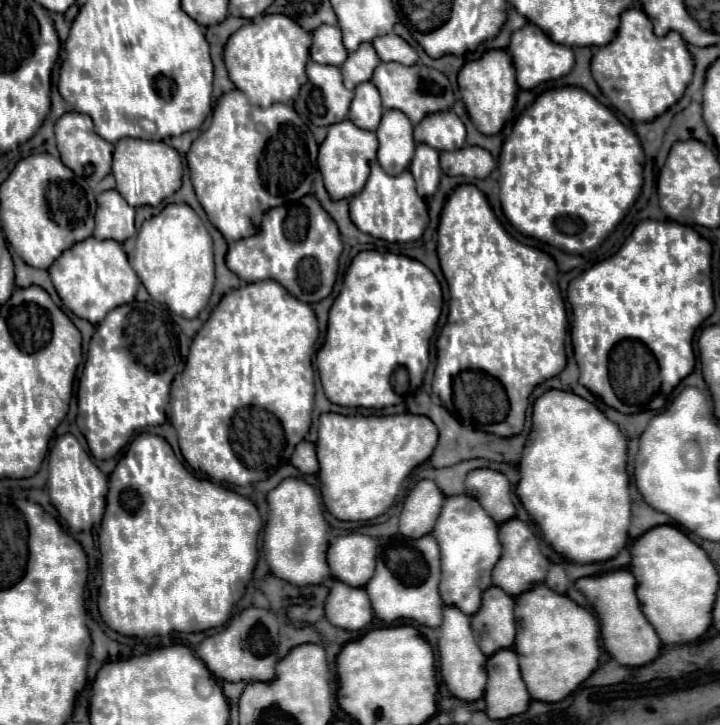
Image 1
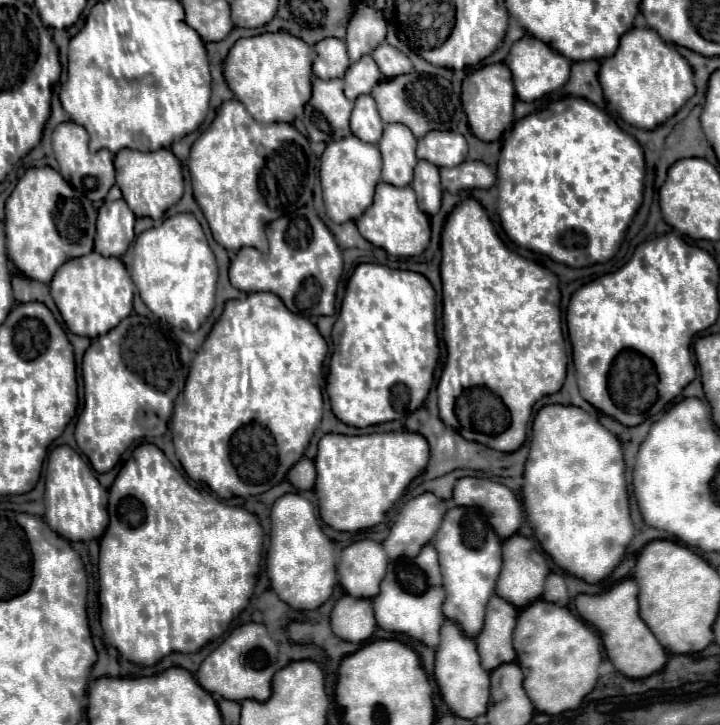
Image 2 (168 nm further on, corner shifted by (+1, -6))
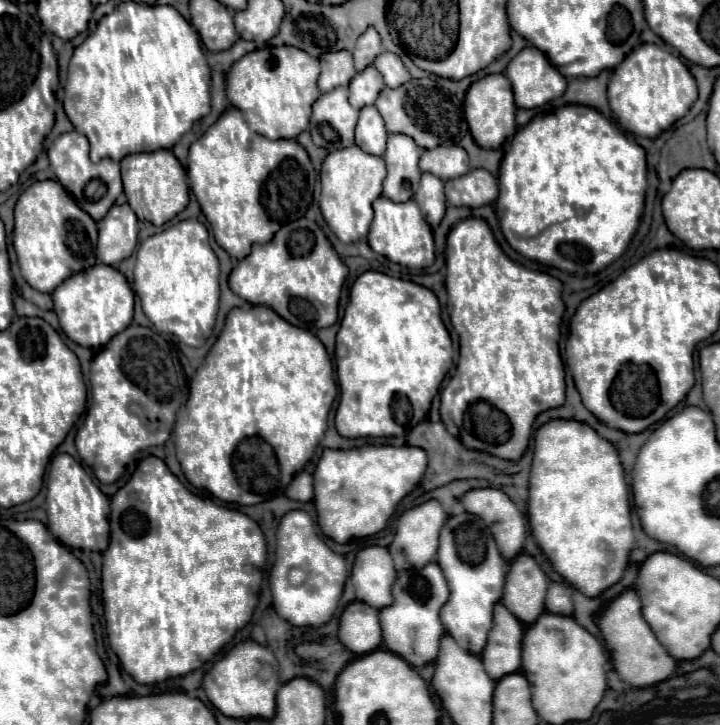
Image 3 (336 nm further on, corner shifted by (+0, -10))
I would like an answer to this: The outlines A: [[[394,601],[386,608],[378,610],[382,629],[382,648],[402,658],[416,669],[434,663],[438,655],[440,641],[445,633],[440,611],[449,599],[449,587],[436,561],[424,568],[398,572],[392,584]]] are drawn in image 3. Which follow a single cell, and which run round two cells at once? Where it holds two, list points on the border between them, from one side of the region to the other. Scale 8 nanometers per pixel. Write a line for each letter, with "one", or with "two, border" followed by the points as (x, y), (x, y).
A: one

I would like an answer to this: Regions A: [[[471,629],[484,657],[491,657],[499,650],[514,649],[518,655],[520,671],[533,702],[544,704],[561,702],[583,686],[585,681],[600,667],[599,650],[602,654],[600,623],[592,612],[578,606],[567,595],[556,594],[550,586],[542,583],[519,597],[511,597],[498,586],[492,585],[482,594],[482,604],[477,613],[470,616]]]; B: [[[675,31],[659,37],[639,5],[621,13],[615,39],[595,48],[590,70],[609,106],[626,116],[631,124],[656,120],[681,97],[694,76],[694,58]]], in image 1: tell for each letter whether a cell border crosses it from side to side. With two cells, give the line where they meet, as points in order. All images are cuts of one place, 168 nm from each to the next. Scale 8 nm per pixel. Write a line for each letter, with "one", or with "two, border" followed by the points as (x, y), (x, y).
A: two, border (514, 597), (513, 618), (515, 620), (515, 634), (513, 647)
B: one

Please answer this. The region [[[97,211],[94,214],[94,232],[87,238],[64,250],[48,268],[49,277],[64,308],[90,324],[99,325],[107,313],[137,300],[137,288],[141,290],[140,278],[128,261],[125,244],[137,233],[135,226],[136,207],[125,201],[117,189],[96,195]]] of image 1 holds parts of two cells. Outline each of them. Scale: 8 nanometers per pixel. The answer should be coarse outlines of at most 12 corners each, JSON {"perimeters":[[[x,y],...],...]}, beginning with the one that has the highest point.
{"perimeters":[[[117,189],[96,195],[92,237],[127,244],[136,207]],[[90,237],[48,268],[65,309],[99,325],[137,300],[125,244]]]}

